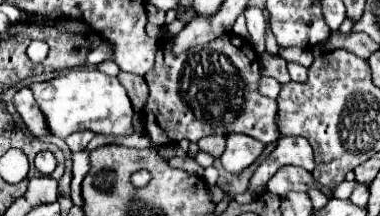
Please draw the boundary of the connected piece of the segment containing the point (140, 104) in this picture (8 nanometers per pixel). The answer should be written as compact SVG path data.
M121 71L117 77L119 77L119 81L123 83L123 87L127 89L129 99L131 99L131 103L133 103L133 109L135 109L137 113L141 113L143 107L145 107L145 101L147 101L147 83L145 83L145 79L139 77L139 75L123 73L123 71Z

